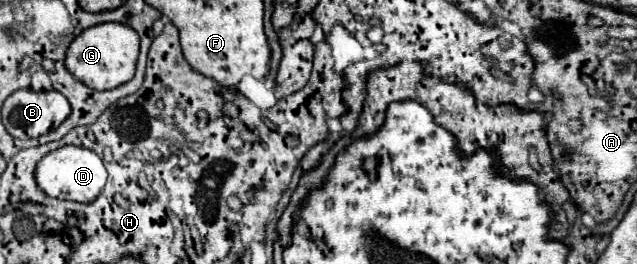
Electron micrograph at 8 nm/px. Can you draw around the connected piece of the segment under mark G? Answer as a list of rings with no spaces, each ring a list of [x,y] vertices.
[[[104,22],[82,30],[70,44],[66,52],[68,72],[94,90],[110,90],[134,76],[136,60],[140,50],[140,36],[130,26],[120,22]]]

